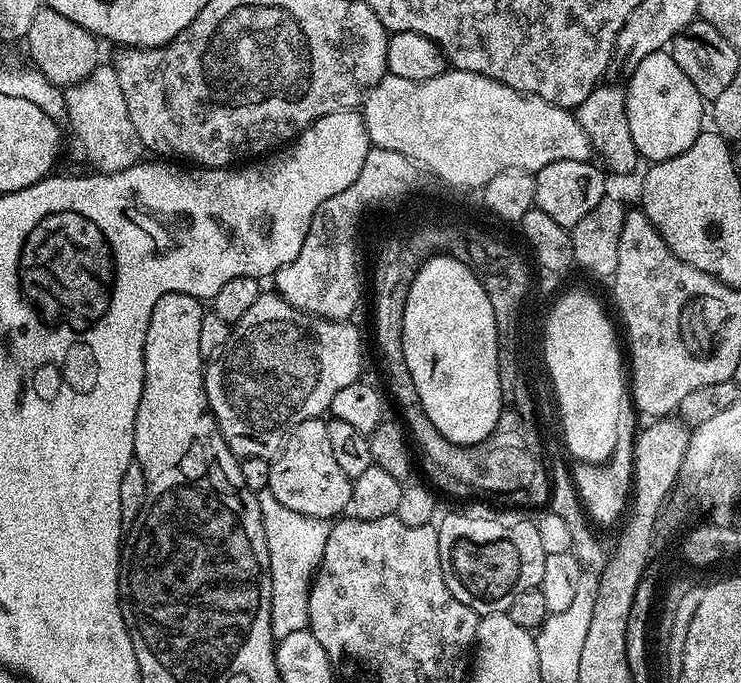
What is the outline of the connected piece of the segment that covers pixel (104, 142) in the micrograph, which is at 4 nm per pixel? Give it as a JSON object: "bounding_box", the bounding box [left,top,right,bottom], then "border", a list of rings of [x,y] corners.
{"bounding_box":[64,63,146,173],"border":[[[101,63],[100,67],[64,93],[68,111],[67,127],[72,127],[74,135],[80,139],[88,160],[97,173],[121,172],[141,163],[146,149],[141,140],[136,139],[134,122],[126,110],[126,98],[122,98],[122,86],[118,86],[118,74],[111,63]]]}

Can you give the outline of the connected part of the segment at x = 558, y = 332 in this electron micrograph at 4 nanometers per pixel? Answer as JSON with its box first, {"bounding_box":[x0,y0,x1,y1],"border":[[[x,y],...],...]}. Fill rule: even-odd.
{"bounding_box":[542,292,626,464],"border":[[[568,292],[565,294],[564,297],[561,298],[560,301],[557,302],[556,305],[554,303],[551,305],[550,311],[547,313],[547,324],[544,328],[544,337],[542,339],[542,361],[544,360],[544,364],[546,367],[548,367],[548,376],[550,379],[552,379],[552,388],[554,391],[556,391],[556,404],[558,407],[560,407],[560,420],[562,423],[564,423],[564,444],[566,447],[568,447],[568,452],[570,455],[573,456],[576,462],[583,462],[585,464],[603,464],[603,462],[609,460],[611,458],[611,455],[614,454],[614,446],[615,442],[618,440],[618,410],[621,405],[622,398],[626,394],[626,364],[624,361],[624,364],[622,361],[620,361],[620,352],[622,356],[622,348],[620,345],[620,348],[618,345],[616,345],[616,332],[614,329],[612,329],[612,324],[610,321],[608,321],[608,316],[606,313],[604,313],[604,308],[602,305],[599,304],[598,301],[595,300],[594,297],[591,296],[588,292]]]}

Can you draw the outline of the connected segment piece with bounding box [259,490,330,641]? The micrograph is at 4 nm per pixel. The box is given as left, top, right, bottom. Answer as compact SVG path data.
M267 490L259 493L262 510L262 526L266 530L266 546L270 554L270 582L272 601L270 602L270 622L272 634L277 641L286 634L302 632L308 628L308 590L312 587L312 577L326 546L329 521L318 516L308 516L288 508L274 494Z

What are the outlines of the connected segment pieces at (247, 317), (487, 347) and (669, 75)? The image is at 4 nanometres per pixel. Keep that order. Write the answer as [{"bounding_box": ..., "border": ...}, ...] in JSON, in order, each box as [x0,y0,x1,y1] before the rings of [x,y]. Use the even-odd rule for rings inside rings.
[{"bounding_box":[204,290,360,461],"border":[[[264,290],[261,291],[260,297],[254,302],[254,306],[250,306],[250,310],[246,310],[246,314],[242,314],[242,318],[237,324],[231,325],[231,332],[228,341],[225,342],[222,355],[213,359],[210,367],[204,373],[204,389],[208,399],[208,409],[214,414],[218,426],[222,430],[222,438],[226,438],[226,446],[230,446],[230,450],[235,456],[240,460],[262,458],[271,461],[283,448],[284,437],[288,435],[295,424],[323,417],[332,407],[334,394],[338,394],[338,390],[343,390],[345,386],[355,384],[360,379],[360,332],[352,325],[352,322],[325,320],[306,312],[299,312],[297,308],[290,306],[290,302],[286,302],[275,291]]]},{"bounding_box":[402,254,505,444],"border":[[[451,254],[427,257],[416,272],[406,298],[406,310],[402,318],[402,350],[406,354],[406,366],[414,374],[414,390],[422,398],[422,410],[434,426],[450,442],[477,444],[496,428],[505,401],[499,390],[498,336],[494,322],[494,306],[486,298],[486,290],[480,277],[463,260]]]},{"bounding_box":[624,51,706,164],"border":[[[671,51],[655,52],[642,58],[627,79],[628,84],[624,88],[626,116],[640,157],[657,164],[682,154],[682,150],[690,150],[705,127],[706,102],[698,90],[694,90],[694,82],[686,78],[682,66],[674,62]]]}]

